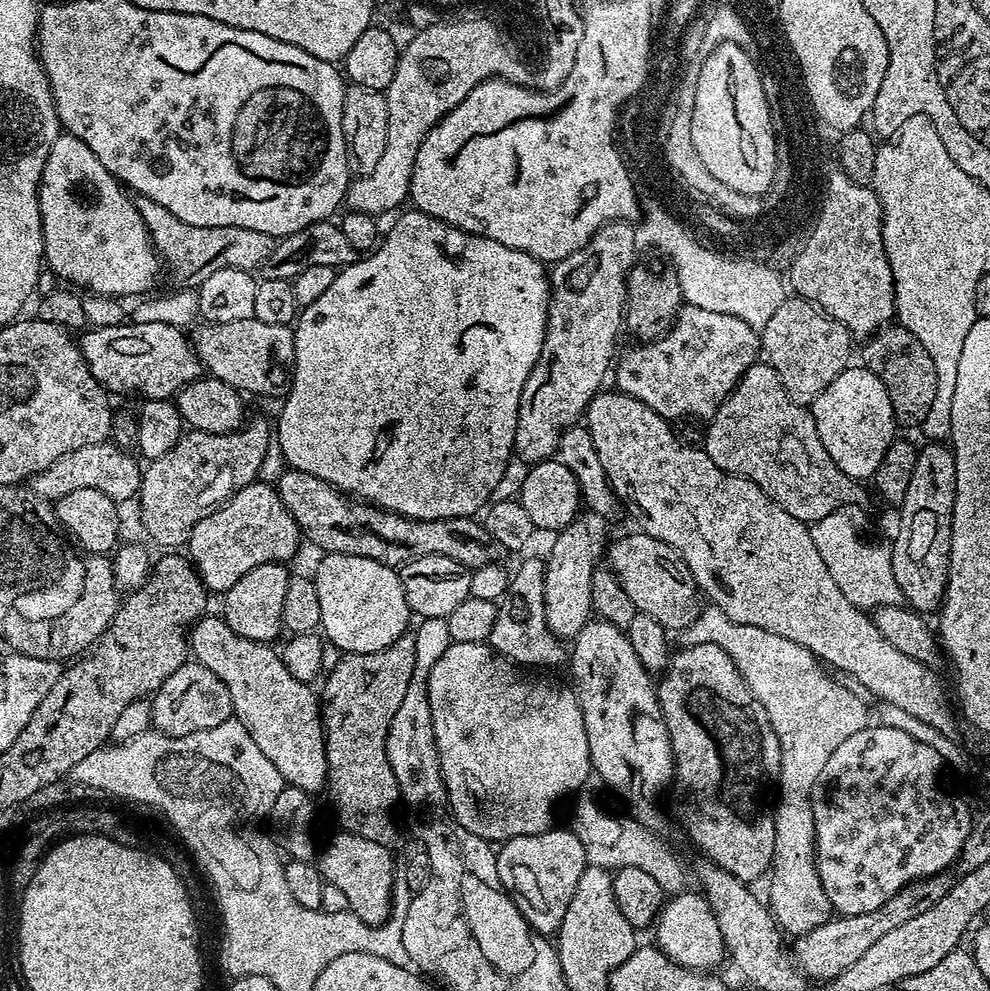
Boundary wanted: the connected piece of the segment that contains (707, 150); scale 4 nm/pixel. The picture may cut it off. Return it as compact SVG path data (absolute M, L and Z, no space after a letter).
M720 44L716 49L706 58L701 72L698 74L697 90L694 95L694 112L693 121L691 123L692 136L694 138L690 145L691 151L696 152L698 158L702 160L703 165L714 174L714 178L721 181L723 185L730 187L737 191L738 194L764 196L772 186L772 180L775 178L776 170L776 132L775 126L772 124L771 108L768 105L766 94L763 92L763 78L760 76L760 69L757 61L736 44Z

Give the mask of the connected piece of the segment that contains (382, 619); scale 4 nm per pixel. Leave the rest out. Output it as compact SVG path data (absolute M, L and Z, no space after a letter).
M329 552L319 558L314 579L318 586L318 602L322 606L320 628L331 647L333 644L341 648L339 651L344 654L370 654L390 646L409 631L410 609L397 569L350 554Z

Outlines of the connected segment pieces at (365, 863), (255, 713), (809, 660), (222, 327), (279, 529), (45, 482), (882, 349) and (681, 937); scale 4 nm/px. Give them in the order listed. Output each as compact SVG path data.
M343 830L337 831L337 836L332 836L328 840L328 845L321 847L318 852L318 867L321 876L327 883L338 886L342 890L343 896L348 903L348 911L352 912L362 922L367 924L384 924L388 917L392 915L392 885L398 879L398 864L392 861L392 848L387 844L379 844L370 838L355 836L353 832Z
M205 614L192 625L190 629L190 652L195 663L206 666L210 674L218 674L222 682L228 685L230 690L230 702L235 719L246 726L250 738L258 742L258 750L274 762L278 774L282 774L285 785L306 790L310 794L323 793L328 782L328 763L326 762L326 750L324 749L324 721L322 719L322 704L312 693L312 684L303 684L290 670L286 670L283 655L276 652L267 643L242 638L230 630L223 615Z
M708 606L701 611L700 615L688 628L683 629L683 643L689 644L713 644L722 650L726 650L726 654L730 654L730 658L734 662L734 666L738 666L738 670L742 674L742 678L746 682L746 686L750 686L750 690L754 694L754 698L758 698L758 702L762 702L762 710L766 710L766 718L770 718L770 726L774 726L774 734L778 734L778 746L782 750L782 766L780 767L780 779L778 781L778 789L780 788L780 797L776 800L776 817L770 820L770 827L774 834L774 850L776 855L772 857L772 867L770 869L770 877L772 876L772 885L768 888L768 896L766 895L766 903L772 910L772 917L776 919L777 924L789 937L798 938L802 934L806 934L810 930L814 930L818 926L822 926L833 915L834 909L832 904L826 898L826 890L822 890L822 882L818 874L818 866L816 865L816 835L814 834L814 810L812 809L812 791L814 790L814 782L818 782L818 774L822 774L826 761L829 760L834 750L838 750L838 745L846 742L846 738L850 738L850 734L858 734L858 730L869 727L868 708L847 688L844 684L835 684L832 681L833 673L821 662L821 660L810 650L806 650L806 646L798 646L798 642L790 642L790 638L782 638L778 634L770 634L770 630L758 630L758 626L746 626L734 622L730 618L726 618L726 614L722 614L722 610L715 606Z
M255 318L238 322L208 324L197 336L194 336L194 347L201 365L211 375L234 386L241 393L253 392L256 396L272 396L275 394L276 388L282 387L281 389L283 389L289 383L290 369L296 362L295 331L287 324L271 324Z
M253 482L242 490L234 493L230 499L221 504L218 508L213 508L212 513L206 518L202 518L192 527L192 533L188 536L186 552L194 561L199 573L204 578L204 583L212 594L223 594L242 578L242 574L250 574L254 566L263 564L284 564L299 550L302 545L302 533L299 526L294 522L290 510L282 502L279 491L268 484Z
M111 442L82 446L58 458L58 462L50 462L46 470L32 477L30 487L43 500L49 502L61 500L66 494L70 494L70 490L102 490L102 494L117 502L128 500L131 496L133 499L140 490L142 464L135 455L134 457L132 455L129 449L119 448Z
M899 322L885 326L873 336L863 341L863 367L869 368L886 386L886 394L890 394L892 415L901 425L923 425L926 414L930 414L930 406L934 406L934 394L938 390L938 374L934 374L934 361L926 354L926 346L910 334Z
M685 890L673 895L660 909L660 915L654 925L655 943L674 962L687 968L712 970L720 959L725 959L726 949L722 930L718 930L718 918L707 900L699 891Z

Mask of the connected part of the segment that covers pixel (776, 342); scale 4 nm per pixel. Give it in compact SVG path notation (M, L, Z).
M783 303L772 321L759 333L763 359L782 378L782 386L794 403L810 406L838 374L849 367L854 337L833 316L816 317L804 303Z

